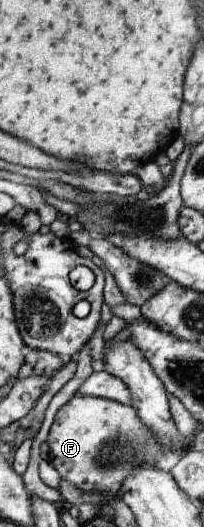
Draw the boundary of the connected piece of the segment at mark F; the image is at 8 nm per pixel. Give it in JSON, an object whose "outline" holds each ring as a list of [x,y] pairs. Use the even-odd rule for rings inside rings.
{"outline":[[[91,395],[74,396],[58,408],[48,434],[48,445],[48,461],[56,468],[61,478],[73,482],[73,489],[99,494],[117,492],[128,476],[141,472],[143,466],[145,469],[158,466],[157,456],[167,454],[157,435],[139,418],[131,405]]]}

